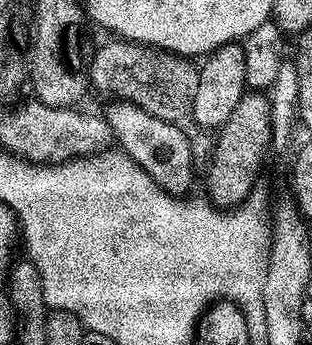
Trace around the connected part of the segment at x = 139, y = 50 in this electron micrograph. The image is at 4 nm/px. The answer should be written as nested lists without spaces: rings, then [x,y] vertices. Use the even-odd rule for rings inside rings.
[[[109,38],[105,45],[98,50],[97,53],[92,53],[91,59],[89,60],[89,79],[91,81],[92,87],[105,88],[109,87],[111,91],[115,92],[115,96],[122,100],[128,100],[129,103],[139,106],[147,114],[151,114],[155,118],[160,120],[168,120],[170,122],[181,122],[181,119],[188,117],[193,111],[193,103],[195,102],[195,90],[199,90],[199,68],[196,63],[188,56],[179,56],[175,52],[167,52],[164,48],[155,48],[147,44],[139,44],[132,40],[127,40],[124,38]]]

